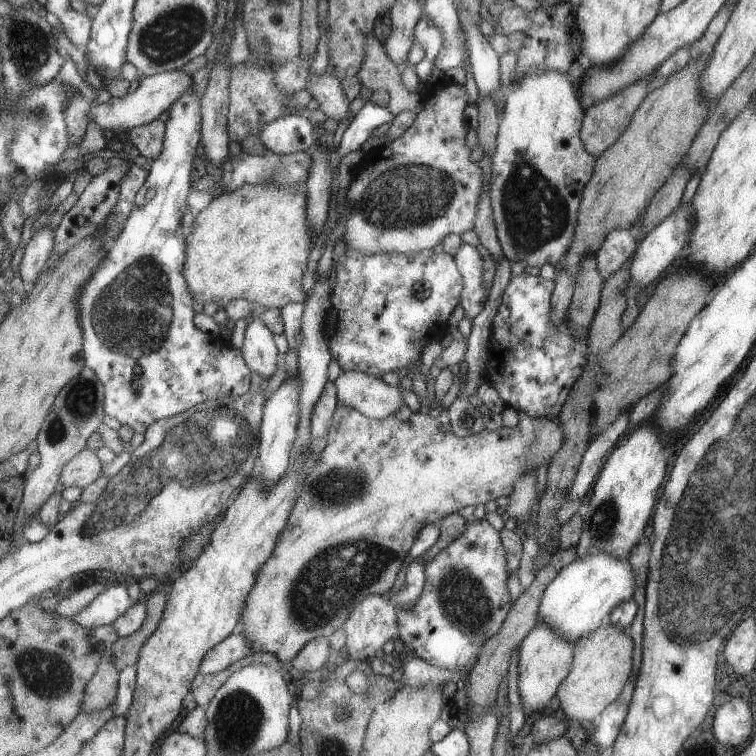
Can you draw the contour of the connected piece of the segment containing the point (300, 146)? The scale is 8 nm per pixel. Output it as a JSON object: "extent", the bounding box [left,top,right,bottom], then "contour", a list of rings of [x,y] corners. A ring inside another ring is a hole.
{"extent":[258,115,315,155],"contour":[[[286,115],[272,120],[258,135],[269,151],[279,155],[310,152],[315,142],[312,125],[300,115]]]}

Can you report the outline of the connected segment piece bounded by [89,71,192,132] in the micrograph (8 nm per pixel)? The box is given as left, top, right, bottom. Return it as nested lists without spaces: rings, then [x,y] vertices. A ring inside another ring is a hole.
[[[167,71],[150,77],[142,76],[141,79],[124,97],[114,98],[112,96],[105,104],[94,102],[89,111],[89,120],[98,124],[102,131],[113,130],[115,132],[120,128],[132,130],[149,124],[158,119],[162,112],[168,110],[185,93],[185,88],[192,81],[192,76],[189,77],[181,71]]]

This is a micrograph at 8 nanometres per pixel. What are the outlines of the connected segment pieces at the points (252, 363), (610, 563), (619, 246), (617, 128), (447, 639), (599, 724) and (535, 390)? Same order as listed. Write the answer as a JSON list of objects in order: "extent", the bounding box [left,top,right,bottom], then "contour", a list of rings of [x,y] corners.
[{"extent":[241,311,278,382],"contour":[[[259,311],[248,316],[246,322],[248,326],[241,345],[244,360],[247,360],[248,368],[252,368],[252,372],[256,372],[256,375],[267,382],[276,374],[278,364],[278,348],[274,344],[274,334],[261,320]]]},{"extent":[536,552,636,644],"contour":[[[598,552],[582,560],[573,560],[544,589],[536,626],[540,622],[546,622],[568,642],[575,644],[609,620],[611,611],[620,603],[632,599],[635,587],[636,571],[627,558],[616,558],[608,552]]]},{"extent":[596,228,637,282],"contour":[[[617,228],[610,232],[606,240],[604,240],[602,248],[596,254],[596,266],[604,282],[614,272],[618,272],[626,264],[626,260],[637,250],[634,235],[634,231]]]},{"extent":[583,70,656,159],"contour":[[[654,70],[654,74],[650,74],[648,78],[644,78],[644,80],[640,80],[640,82],[634,82],[632,86],[624,88],[624,90],[618,92],[616,96],[612,96],[612,98],[608,98],[608,100],[604,100],[604,102],[600,102],[600,104],[596,104],[596,106],[585,110],[587,114],[584,115],[583,144],[586,146],[587,151],[596,159],[606,151],[607,148],[610,148],[610,146],[620,138],[620,135],[626,128],[628,128],[633,114],[638,110],[638,107],[642,104],[644,98],[646,98],[646,94],[648,94],[648,92],[646,92],[648,84],[650,84],[650,81],[655,76],[656,70]]]},{"extent":[399,518,515,672],"contour":[[[470,518],[465,526],[465,529],[461,531],[458,538],[452,541],[448,547],[444,548],[439,552],[436,557],[427,563],[425,572],[425,581],[420,593],[420,598],[416,600],[415,606],[412,606],[410,613],[399,613],[399,633],[400,638],[418,658],[425,660],[428,664],[435,667],[440,667],[441,669],[448,669],[452,671],[464,672],[466,668],[469,669],[474,666],[476,659],[479,658],[480,648],[484,646],[484,643],[492,636],[498,635],[500,627],[507,620],[507,615],[510,614],[512,605],[515,600],[510,598],[510,591],[508,590],[508,568],[506,568],[506,548],[504,548],[504,543],[502,542],[502,537],[500,536],[500,531],[497,531],[492,524],[486,519],[475,519]]]},{"extent":[592,676,637,752],"contour":[[[630,676],[626,680],[623,691],[620,696],[600,715],[600,720],[594,722],[595,728],[592,733],[594,744],[600,748],[600,752],[606,750],[613,744],[615,738],[619,735],[620,728],[624,724],[626,715],[629,711],[629,704],[632,700],[634,688],[636,688],[637,677]]]},{"extent":[485,273,588,417],"contour":[[[526,273],[510,277],[492,323],[485,380],[496,388],[506,407],[531,417],[554,417],[562,410],[579,376],[588,352],[588,334],[576,336],[568,312],[562,324],[552,320],[555,281]]]}]

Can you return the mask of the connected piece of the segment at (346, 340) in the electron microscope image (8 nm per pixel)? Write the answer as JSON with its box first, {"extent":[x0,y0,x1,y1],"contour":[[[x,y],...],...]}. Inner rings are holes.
{"extent":[325,250,464,378],"contour":[[[347,250],[346,258],[336,267],[336,286],[331,294],[330,308],[325,318],[325,339],[331,352],[331,357],[340,364],[342,370],[356,371],[372,374],[381,378],[386,372],[396,372],[400,368],[408,368],[410,364],[421,360],[420,354],[422,350],[431,342],[442,341],[446,330],[448,330],[448,316],[452,314],[452,310],[461,304],[460,292],[463,292],[464,282],[463,274],[456,270],[456,262],[454,258],[450,258],[448,253],[442,252],[436,254],[433,250],[422,251],[415,254],[398,254],[397,252],[380,253],[372,256],[364,256],[362,252],[354,252]]]}

